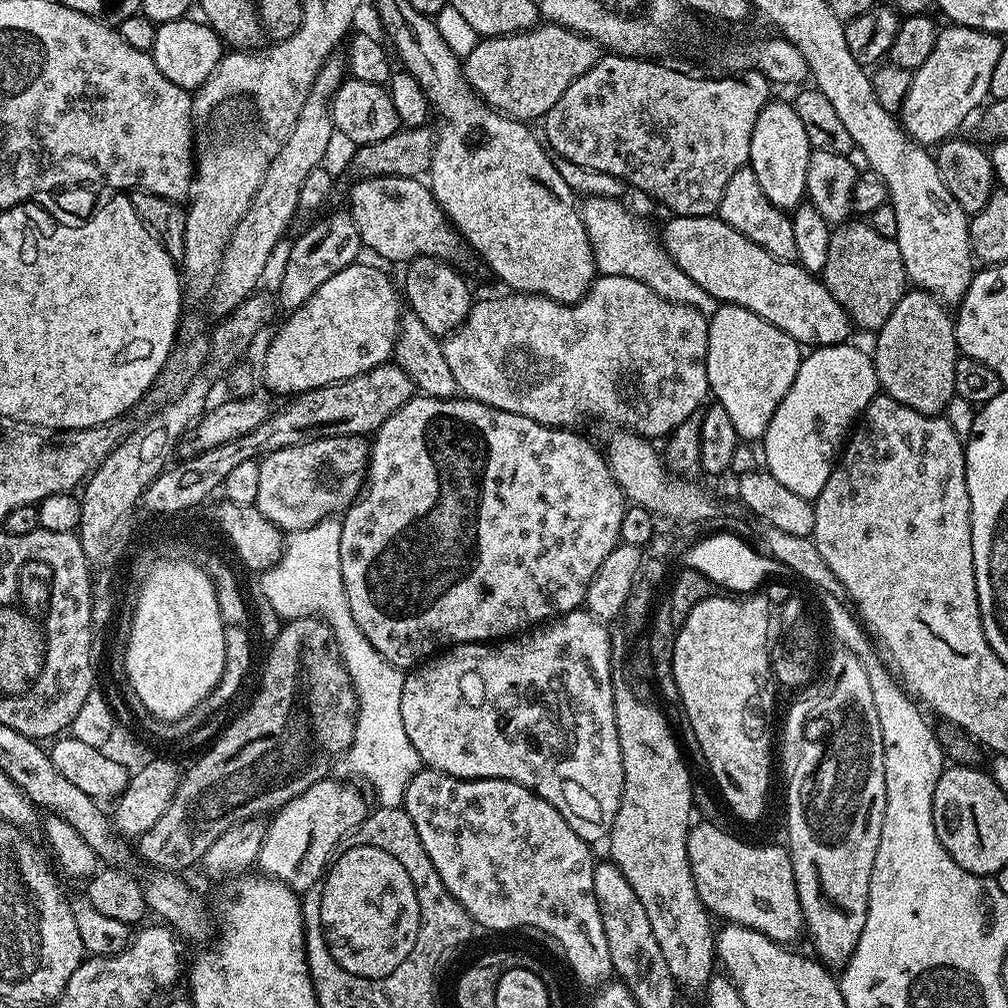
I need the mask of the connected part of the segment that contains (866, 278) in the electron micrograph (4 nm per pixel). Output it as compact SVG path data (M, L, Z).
M845 222L833 231L822 279L857 329L878 330L898 306L909 279L895 240L878 234L871 223L852 223Z

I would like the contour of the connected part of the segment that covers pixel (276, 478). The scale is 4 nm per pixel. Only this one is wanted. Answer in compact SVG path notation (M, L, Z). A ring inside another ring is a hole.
M318 436L314 440L303 440L301 444L267 453L259 461L258 498L255 506L284 534L301 532L318 522L343 514L363 493L369 455L369 441L362 436Z

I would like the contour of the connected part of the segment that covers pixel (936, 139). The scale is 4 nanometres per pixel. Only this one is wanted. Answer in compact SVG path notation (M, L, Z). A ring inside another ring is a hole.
M961 24L947 27L939 29L930 58L926 58L926 62L913 71L910 90L898 113L905 132L925 146L936 146L955 137L959 133L956 131L960 123L976 107L979 109L985 103L984 99L989 99L990 77L994 75L1004 43L997 33L963 28Z

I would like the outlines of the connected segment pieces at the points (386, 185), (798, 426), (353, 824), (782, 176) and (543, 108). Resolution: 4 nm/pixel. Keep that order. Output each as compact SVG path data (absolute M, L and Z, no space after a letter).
M411 176L366 177L352 185L350 200L350 211L360 231L361 245L367 251L369 248L377 252L384 260L403 265L419 256L437 256L439 260L457 262L466 253L465 241L423 179Z
M852 342L816 346L809 352L812 353L801 359L800 369L786 398L782 398L774 418L770 420L762 441L762 464L770 475L786 486L786 490L794 490L794 494L802 494L802 498L815 501L816 496L822 494L822 486L826 486L854 425L864 415L868 403L878 395L880 379L876 376L875 359L855 348Z
M325 778L310 786L298 798L285 804L271 817L268 833L264 835L258 868L265 876L280 880L303 894L309 892L324 875L340 841L350 832L355 832L370 815L370 807L356 788L340 780Z
M775 100L765 104L758 114L758 122L754 122L748 164L758 178L758 186L762 186L762 194L766 194L774 206L794 210L805 199L808 191L806 170L814 149L795 107L791 103L783 104Z
M544 22L535 28L529 28L527 32L481 39L463 61L464 76L476 95L495 108L497 112L503 112L513 120L533 122L532 120L539 121L543 118L552 109L554 102L562 98L566 89L582 74L586 74L586 70L590 70L597 64L601 55L602 46L598 41L591 40L580 32L563 28L561 24Z

